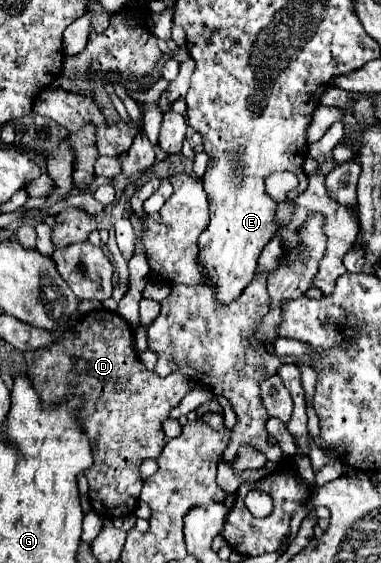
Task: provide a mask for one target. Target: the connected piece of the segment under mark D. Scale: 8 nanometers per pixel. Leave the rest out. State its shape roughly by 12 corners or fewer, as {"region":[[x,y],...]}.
{"region":[[82,314],[24,352],[46,406],[80,396],[102,520],[132,516],[140,464],[196,386],[148,372],[130,324]]}

